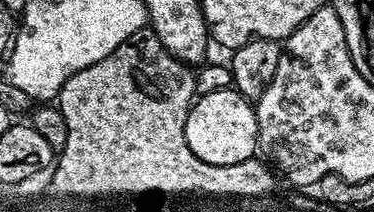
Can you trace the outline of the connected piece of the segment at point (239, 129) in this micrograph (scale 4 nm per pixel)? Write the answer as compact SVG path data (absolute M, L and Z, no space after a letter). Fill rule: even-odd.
M234 87L215 90L215 94L197 96L187 114L185 137L187 146L191 146L191 154L203 158L203 162L211 162L215 166L224 168L239 166L244 160L254 159L255 153L258 151L257 109L250 101L244 100Z

